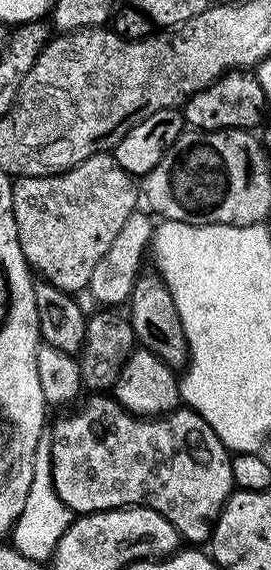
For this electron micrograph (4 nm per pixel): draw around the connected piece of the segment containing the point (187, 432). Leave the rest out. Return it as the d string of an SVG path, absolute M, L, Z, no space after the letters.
M95 392L87 397L78 403L79 410L57 419L49 426L53 488L70 508L72 515L96 514L122 506L144 506L153 508L153 512L161 512L161 516L165 516L165 520L177 528L184 543L206 543L224 504L236 489L231 467L232 455L217 432L213 432L202 416L190 408L172 410L162 418L138 418L123 409L114 396Z

